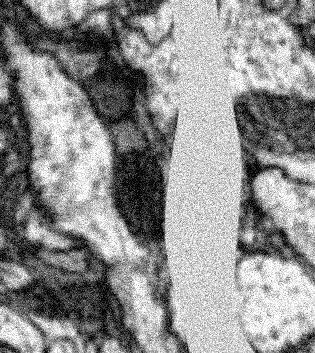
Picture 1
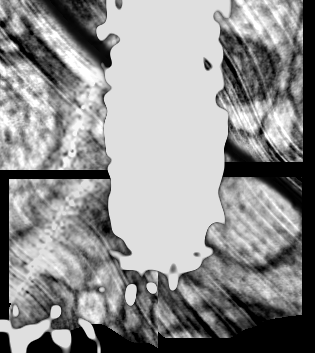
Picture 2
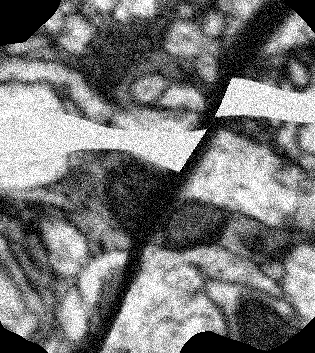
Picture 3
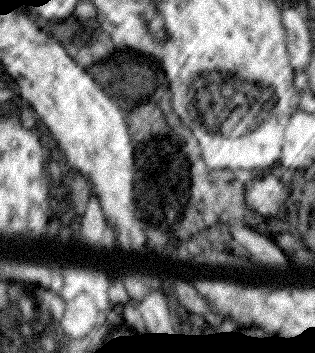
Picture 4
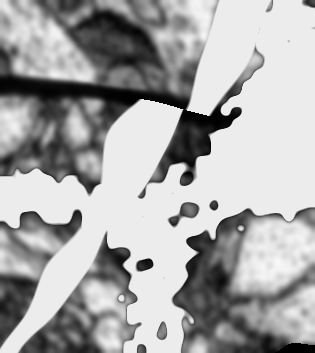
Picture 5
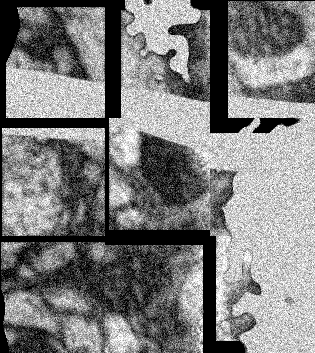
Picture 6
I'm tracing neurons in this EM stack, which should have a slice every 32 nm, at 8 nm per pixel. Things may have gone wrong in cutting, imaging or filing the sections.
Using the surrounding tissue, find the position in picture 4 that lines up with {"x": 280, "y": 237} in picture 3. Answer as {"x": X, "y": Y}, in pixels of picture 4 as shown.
{"x": 55, "y": 32}

